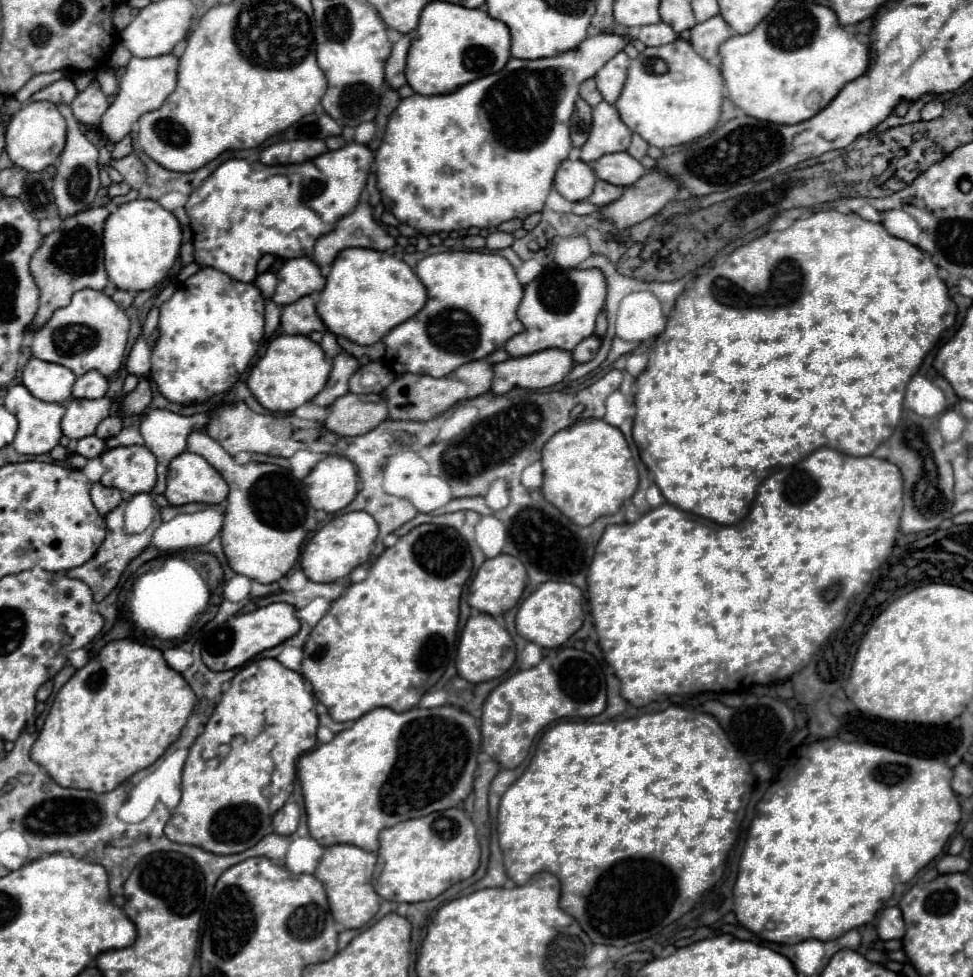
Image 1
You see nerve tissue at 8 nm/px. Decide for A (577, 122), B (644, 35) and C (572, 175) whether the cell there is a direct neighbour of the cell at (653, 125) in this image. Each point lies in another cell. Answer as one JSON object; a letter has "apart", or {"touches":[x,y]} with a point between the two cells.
{"A":"apart","B":{"touches":[662,44]},"C":"apart"}

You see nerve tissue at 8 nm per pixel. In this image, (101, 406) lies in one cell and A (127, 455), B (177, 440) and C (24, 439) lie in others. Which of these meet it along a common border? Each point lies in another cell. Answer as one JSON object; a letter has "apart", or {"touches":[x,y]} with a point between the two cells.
{"A":"apart","B":"apart","C":{"touches":[62,419]}}

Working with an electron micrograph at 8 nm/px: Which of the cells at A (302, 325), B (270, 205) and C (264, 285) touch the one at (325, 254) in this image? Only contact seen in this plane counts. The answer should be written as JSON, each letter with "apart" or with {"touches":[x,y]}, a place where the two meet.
{"A":"apart","B":{"touches":[335,226]},"C":"apart"}

